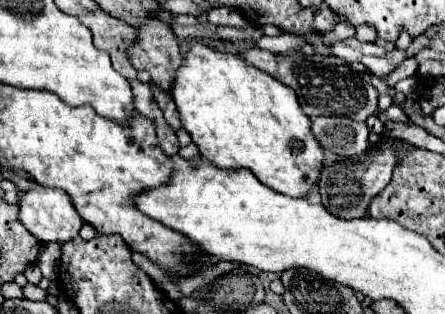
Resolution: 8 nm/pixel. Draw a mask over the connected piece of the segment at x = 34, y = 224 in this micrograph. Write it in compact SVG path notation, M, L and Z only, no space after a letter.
M40 184L30 186L30 190L20 192L18 198L18 218L20 222L26 226L26 230L38 238L38 242L58 242L64 244L72 238L78 236L80 228L82 228L82 218L78 216L78 212L74 210L72 200L68 198L68 194L64 190L52 190L52 188L42 188Z

